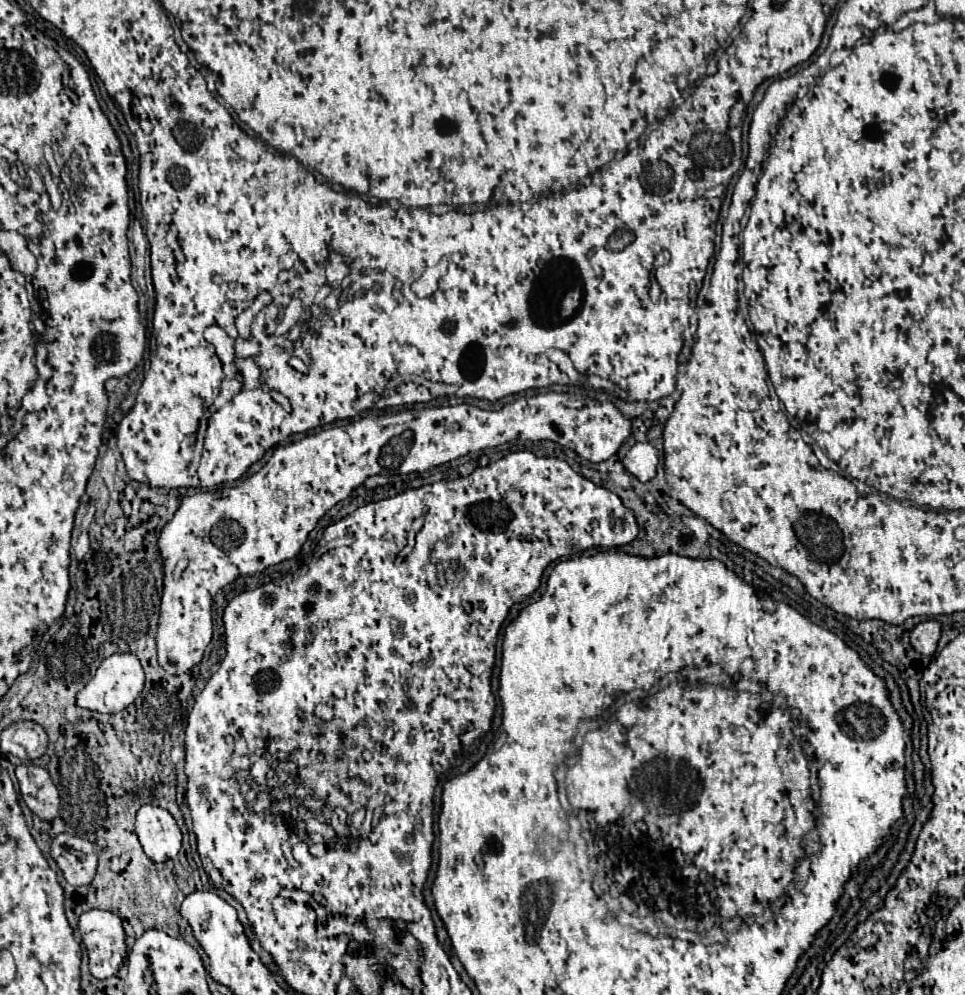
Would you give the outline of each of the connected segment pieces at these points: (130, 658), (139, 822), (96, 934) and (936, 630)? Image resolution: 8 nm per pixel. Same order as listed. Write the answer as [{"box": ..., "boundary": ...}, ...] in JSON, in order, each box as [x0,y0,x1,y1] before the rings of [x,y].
[{"box":[76,654,144,714],"boundary":[[[114,654],[100,664],[96,676],[84,686],[84,690],[76,694],[76,704],[80,708],[94,708],[96,712],[114,714],[130,706],[138,698],[142,688],[144,688],[144,670],[138,658],[134,654]]]},{"box":[136,804,182,862],"boundary":[[[146,804],[136,814],[136,834],[148,858],[154,862],[174,860],[182,846],[182,832],[172,814],[160,806]]]},{"box":[78,910,126,978],"boundary":[[[88,910],[78,920],[82,942],[88,950],[90,972],[98,978],[110,978],[116,970],[110,964],[114,952],[126,956],[126,934],[120,916],[106,910]]]},{"box":[910,620,942,656],"boundary":[[[928,620],[928,622],[920,622],[912,632],[910,632],[910,644],[916,652],[932,656],[938,648],[938,640],[940,640],[940,632],[942,626],[940,622]]]}]

